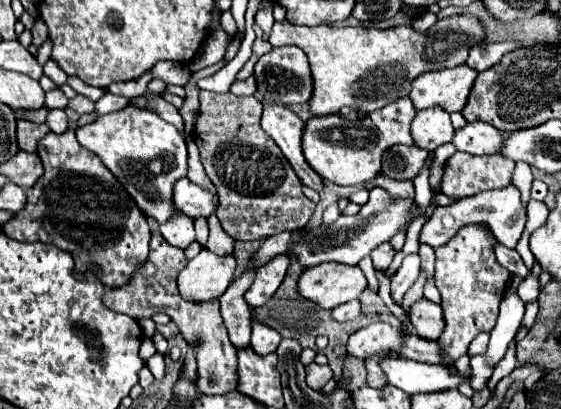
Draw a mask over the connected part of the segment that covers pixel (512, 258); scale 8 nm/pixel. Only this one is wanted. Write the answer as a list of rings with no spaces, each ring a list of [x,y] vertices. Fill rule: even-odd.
[[[496,241],[496,251],[494,251],[494,255],[496,255],[496,259],[498,259],[498,263],[502,265],[502,267],[506,267],[510,273],[518,273],[518,275],[522,275],[522,277],[526,277],[528,275],[528,267],[524,265],[524,261],[522,261],[522,257],[520,257],[520,253],[516,251],[516,249],[506,249],[506,247],[502,247],[498,241]]]

